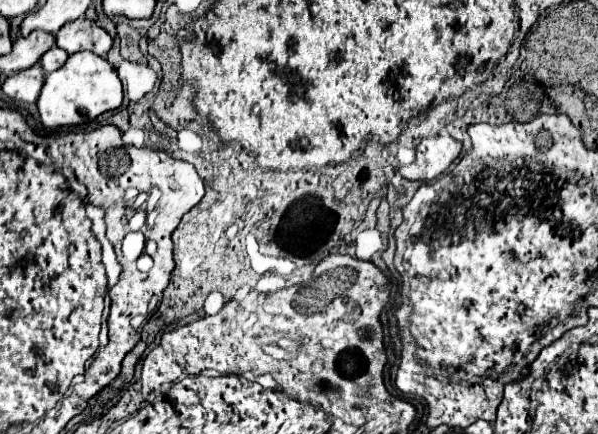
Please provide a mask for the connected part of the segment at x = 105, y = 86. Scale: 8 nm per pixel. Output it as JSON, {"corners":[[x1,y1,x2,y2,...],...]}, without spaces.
{"corners":[[79,51,69,55,63,67,49,73,45,77,43,89,37,99,37,109,41,115,43,127,55,129,55,127,67,127,67,125,79,125,89,123,101,113,109,109,117,109,123,101,121,93,121,81,115,73,115,69,99,55]]}

